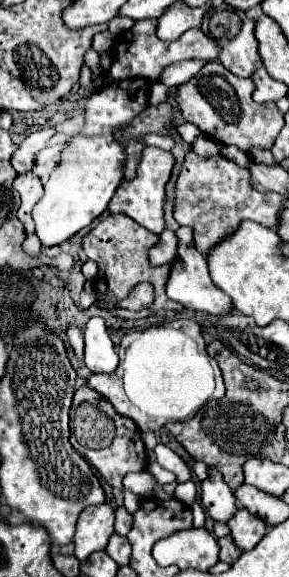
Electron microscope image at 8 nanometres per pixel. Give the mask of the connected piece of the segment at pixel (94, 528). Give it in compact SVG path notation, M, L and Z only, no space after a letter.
M107 503L87 507L79 515L77 533L73 537L75 557L79 561L85 561L91 553L103 551L107 547L107 541L113 535L113 519L115 513Z

